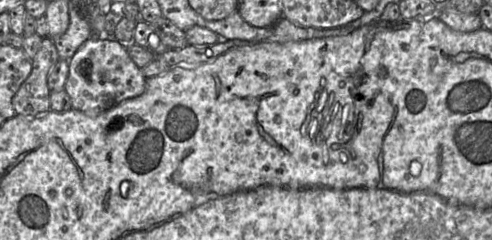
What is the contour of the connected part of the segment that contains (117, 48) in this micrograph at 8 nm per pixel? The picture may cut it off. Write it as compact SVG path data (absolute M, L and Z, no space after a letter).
M90 37L69 60L64 89L71 99L72 110L84 114L102 113L142 95L146 78L130 58L127 45L114 38Z

